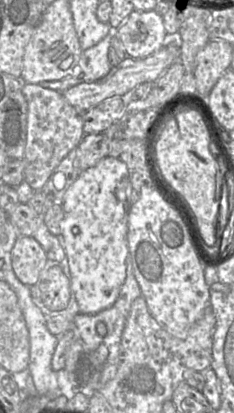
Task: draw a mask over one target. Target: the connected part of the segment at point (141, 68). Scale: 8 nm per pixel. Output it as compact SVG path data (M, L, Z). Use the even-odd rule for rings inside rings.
M168 35L168 43L150 56L145 58L127 57L119 65L113 67L105 77L91 83L80 83L65 90L62 94L72 106L82 111L88 111L105 99L122 96L144 82L155 82L173 63L180 61L180 54L179 44L173 42L172 37Z

